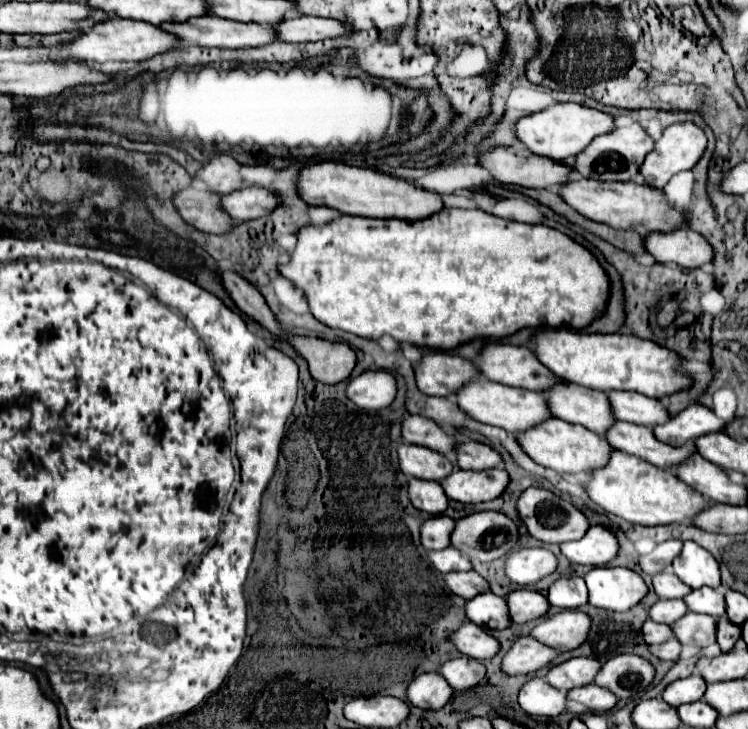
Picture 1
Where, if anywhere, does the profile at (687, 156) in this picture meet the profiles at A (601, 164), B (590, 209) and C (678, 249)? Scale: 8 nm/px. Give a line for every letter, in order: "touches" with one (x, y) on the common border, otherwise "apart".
A: touches (644, 157)
B: touches (652, 187)
C: apart

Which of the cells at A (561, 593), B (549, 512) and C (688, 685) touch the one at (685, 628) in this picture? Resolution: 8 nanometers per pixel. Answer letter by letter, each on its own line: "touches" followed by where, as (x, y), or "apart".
A: apart
B: apart
C: apart

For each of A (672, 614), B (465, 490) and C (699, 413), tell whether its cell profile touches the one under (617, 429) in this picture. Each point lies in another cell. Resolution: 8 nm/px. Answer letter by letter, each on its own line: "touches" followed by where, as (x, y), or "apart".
A: apart
B: apart
C: touches (667, 443)

